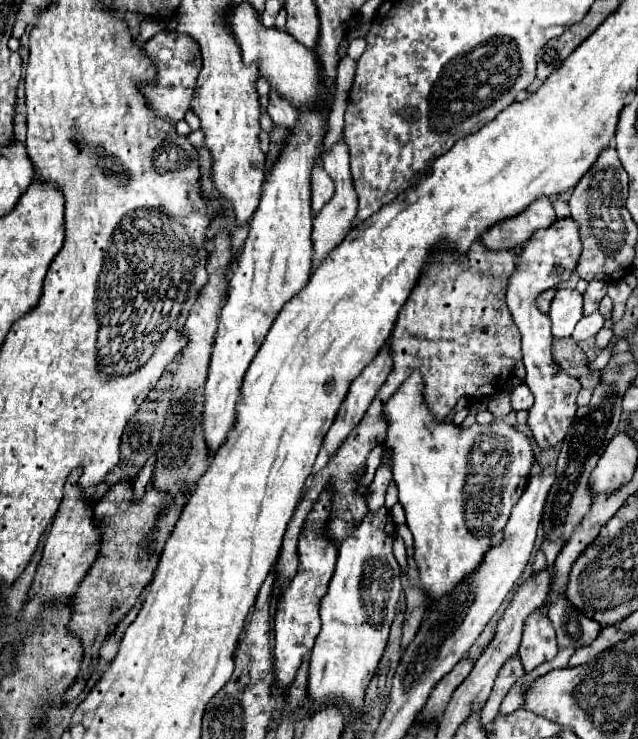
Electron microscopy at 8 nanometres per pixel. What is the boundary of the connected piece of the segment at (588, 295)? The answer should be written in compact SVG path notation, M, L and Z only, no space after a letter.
M591 280L585 294L583 294L583 314L589 316L591 312L595 312L605 294L607 294L607 284L599 282L599 280Z

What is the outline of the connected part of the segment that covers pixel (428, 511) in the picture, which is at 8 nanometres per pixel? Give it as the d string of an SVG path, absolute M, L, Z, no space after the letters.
M415 370L411 376L395 390L383 408L383 418L387 420L387 436L383 440L383 464L391 464L393 482L399 490L399 502L405 508L407 526L415 538L415 562L421 574L421 588L431 600L439 600L447 590L457 586L475 566L479 558L491 546L491 536L507 524L511 506L519 500L523 484L527 484L531 466L535 462L533 446L529 438L517 428L503 420L491 424L471 424L463 428L453 420L437 420L425 402L425 380Z

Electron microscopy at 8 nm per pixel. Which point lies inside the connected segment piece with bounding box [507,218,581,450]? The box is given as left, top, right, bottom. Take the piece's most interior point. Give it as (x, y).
(550, 257)

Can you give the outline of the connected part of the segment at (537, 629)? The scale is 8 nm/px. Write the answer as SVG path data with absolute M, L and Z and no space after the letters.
M535 610L527 616L523 624L523 636L519 646L519 658L523 662L525 672L531 672L539 664L553 660L557 656L557 640L555 630L547 616L541 614L541 610Z

